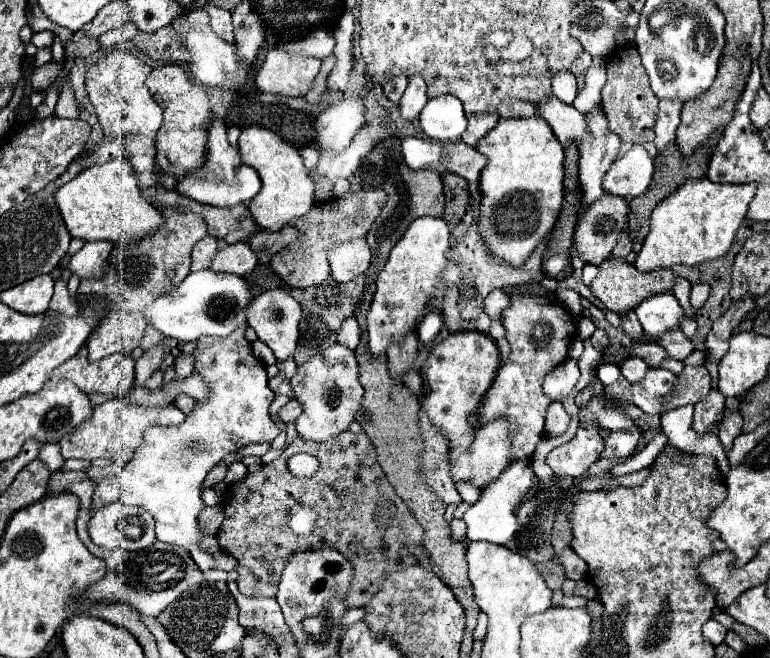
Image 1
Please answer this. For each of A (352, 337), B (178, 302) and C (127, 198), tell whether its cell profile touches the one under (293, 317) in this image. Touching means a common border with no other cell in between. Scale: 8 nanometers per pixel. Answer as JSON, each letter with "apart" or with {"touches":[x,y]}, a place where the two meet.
{"A":"apart","B":{"touches":[245,310]},"C":"apart"}

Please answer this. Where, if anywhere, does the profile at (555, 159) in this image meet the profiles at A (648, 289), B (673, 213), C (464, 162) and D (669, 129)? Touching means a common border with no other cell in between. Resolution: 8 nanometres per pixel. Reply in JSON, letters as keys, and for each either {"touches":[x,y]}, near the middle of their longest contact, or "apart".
{"A":"apart","B":"apart","C":{"touches":[484,166]},"D":"apart"}

